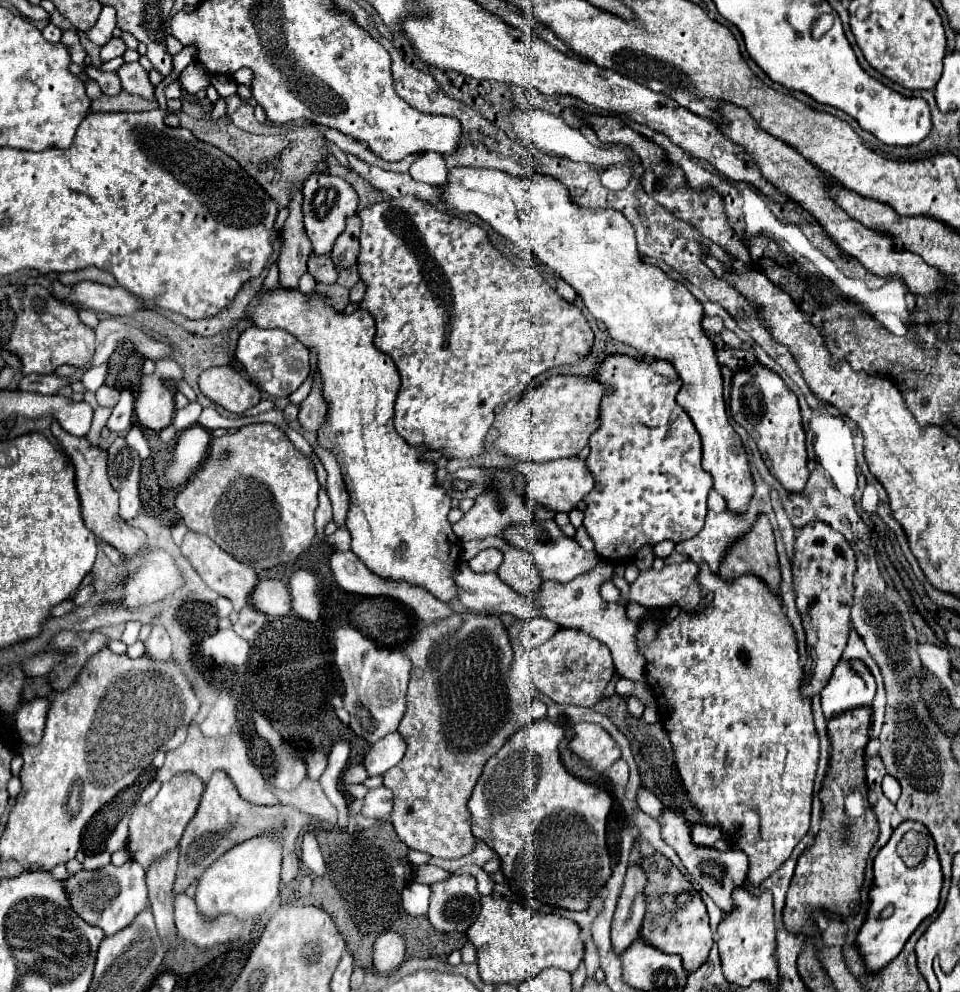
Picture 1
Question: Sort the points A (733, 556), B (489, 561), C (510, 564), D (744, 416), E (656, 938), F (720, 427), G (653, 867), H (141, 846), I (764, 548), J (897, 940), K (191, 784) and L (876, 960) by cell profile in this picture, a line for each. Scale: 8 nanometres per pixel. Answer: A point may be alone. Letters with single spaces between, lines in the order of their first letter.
A I
B
C
D
E G
F
H K
J L

